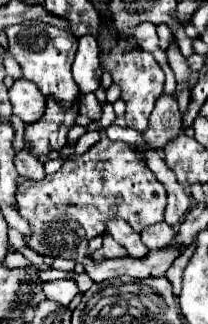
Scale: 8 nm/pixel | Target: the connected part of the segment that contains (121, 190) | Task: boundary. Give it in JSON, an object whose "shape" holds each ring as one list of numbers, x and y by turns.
{"shape":[[100,131,102,139,94,147,90,147,84,155,70,157,60,167,58,173,44,177,42,181,22,183,16,193,16,209,30,223,32,233,26,237,26,247,36,251,38,255,74,259,86,269,86,275,94,283,102,283,104,279,114,279,128,275,132,279,146,277,162,277,174,259,180,255,180,249,162,249,148,253,144,259,112,259,104,263,96,263,88,257,88,241,96,235,104,233,106,217,120,217,132,225,134,231,142,231,148,225,164,221,166,207,166,191,154,179,152,171,144,161,140,161,138,153,122,143,106,139,104,131]]}

